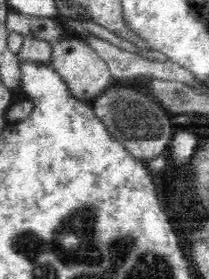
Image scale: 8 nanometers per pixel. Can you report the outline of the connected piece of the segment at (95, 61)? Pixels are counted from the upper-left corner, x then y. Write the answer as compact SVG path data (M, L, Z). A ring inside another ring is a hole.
M70 37L51 42L51 47L53 48L51 52L52 68L63 77L70 94L76 96L78 101L91 102L96 99L96 96L100 96L110 86L115 84L115 80L105 60L102 60L99 53L85 42Z

